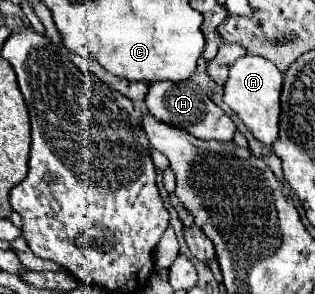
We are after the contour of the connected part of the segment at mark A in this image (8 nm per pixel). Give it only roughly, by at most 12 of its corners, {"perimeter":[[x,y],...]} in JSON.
{"perimeter":[[261,56],[229,66],[223,102],[263,144],[277,140],[283,72]]}

